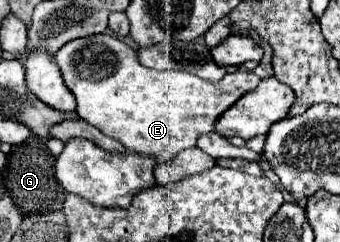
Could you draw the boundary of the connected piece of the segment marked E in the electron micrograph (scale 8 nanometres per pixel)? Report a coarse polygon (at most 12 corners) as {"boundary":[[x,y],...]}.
{"boundary":[[113,34],[55,54],[77,114],[169,162],[259,84],[145,68]]}

